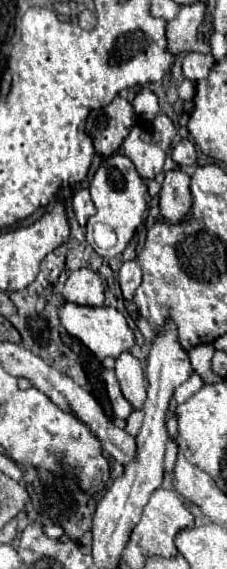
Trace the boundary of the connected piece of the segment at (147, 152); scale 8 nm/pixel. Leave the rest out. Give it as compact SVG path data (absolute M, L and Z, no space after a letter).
M132 128L122 144L122 150L128 158L132 158L132 164L142 178L154 178L162 172L164 152L154 142L154 138L140 138L140 134L142 128Z

